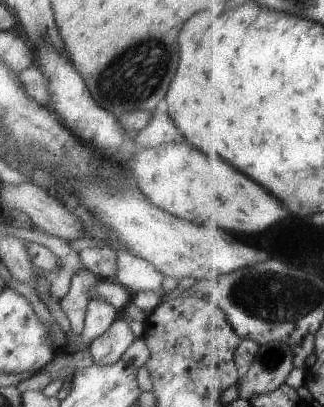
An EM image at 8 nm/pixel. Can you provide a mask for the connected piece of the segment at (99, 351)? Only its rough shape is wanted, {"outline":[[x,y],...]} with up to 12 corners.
{"outline":[[115,318],[87,348],[93,364],[120,359],[134,339],[126,319]]}

